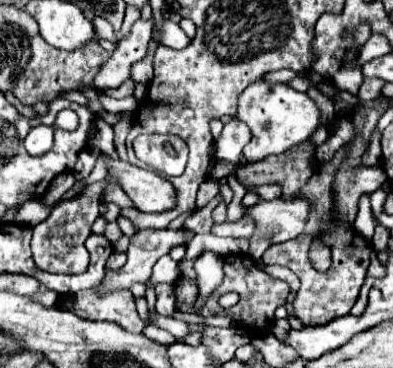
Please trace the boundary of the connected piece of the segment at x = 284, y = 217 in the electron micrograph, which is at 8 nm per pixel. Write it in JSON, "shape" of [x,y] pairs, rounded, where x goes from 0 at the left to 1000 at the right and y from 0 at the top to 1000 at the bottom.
{"shape":[[[702,538],[692,549],[662,549],[651,560],[626,565],[621,587],[641,587],[651,609],[649,630],[634,647],[634,693],[656,709],[677,674],[692,663],[712,663],[728,652],[753,647],[779,603],[784,587],[784,549],[763,538],[718,543]]]}

